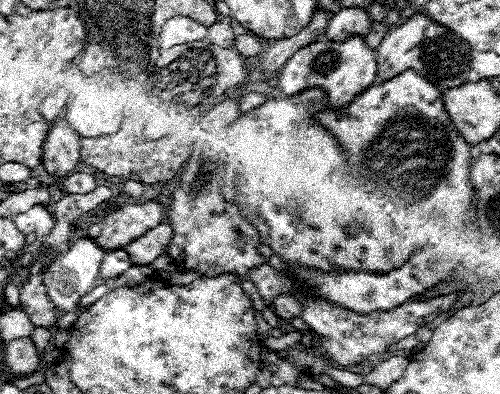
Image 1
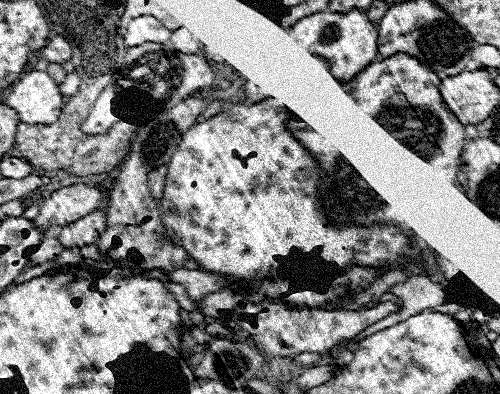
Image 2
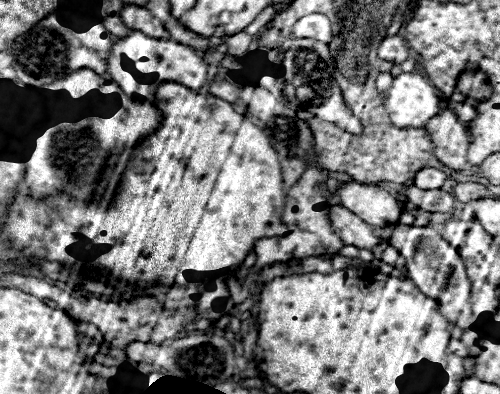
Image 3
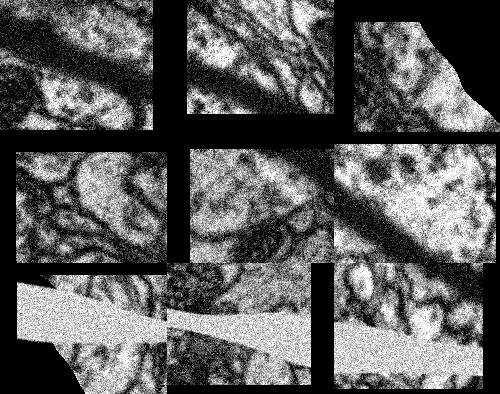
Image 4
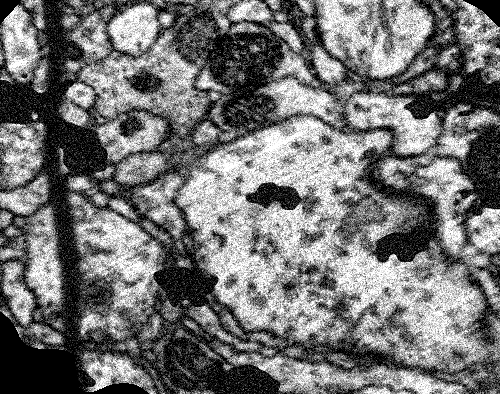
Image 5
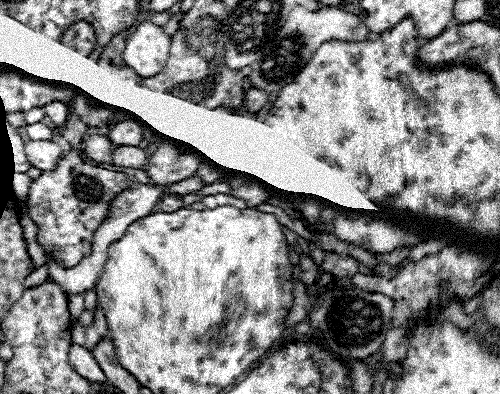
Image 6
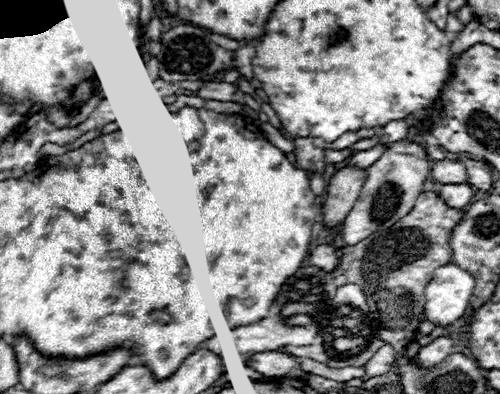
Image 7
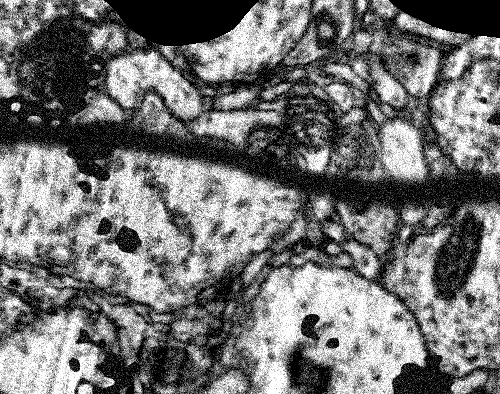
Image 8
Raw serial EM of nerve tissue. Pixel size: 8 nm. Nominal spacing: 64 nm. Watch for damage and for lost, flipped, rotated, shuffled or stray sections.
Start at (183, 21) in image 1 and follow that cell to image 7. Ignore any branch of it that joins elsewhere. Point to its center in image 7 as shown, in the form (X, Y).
(378, 363)

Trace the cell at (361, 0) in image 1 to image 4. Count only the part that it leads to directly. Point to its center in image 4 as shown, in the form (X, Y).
(46, 237)

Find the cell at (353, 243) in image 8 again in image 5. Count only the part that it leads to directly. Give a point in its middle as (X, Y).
(80, 183)

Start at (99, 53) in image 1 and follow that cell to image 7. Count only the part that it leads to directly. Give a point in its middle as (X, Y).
(432, 354)

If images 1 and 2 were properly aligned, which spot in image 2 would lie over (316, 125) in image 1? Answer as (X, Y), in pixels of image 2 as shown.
(281, 134)

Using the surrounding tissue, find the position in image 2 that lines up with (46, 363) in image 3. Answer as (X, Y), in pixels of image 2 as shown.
(382, 383)

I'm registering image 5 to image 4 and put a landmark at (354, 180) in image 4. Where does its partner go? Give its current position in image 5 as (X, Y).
(119, 278)

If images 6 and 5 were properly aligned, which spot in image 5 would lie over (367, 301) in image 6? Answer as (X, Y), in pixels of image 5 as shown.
(211, 356)

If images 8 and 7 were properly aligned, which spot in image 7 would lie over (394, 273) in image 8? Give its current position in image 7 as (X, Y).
(423, 125)

